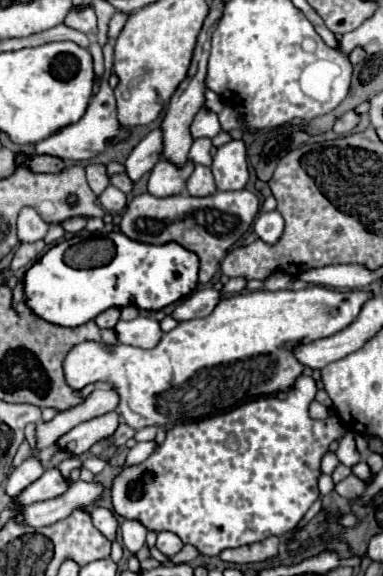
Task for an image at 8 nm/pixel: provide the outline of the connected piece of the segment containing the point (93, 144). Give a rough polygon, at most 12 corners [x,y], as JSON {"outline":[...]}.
{"outline":[[103,46],[105,74],[85,116],[35,144],[35,154],[89,160],[119,142],[109,86],[113,48]]}

